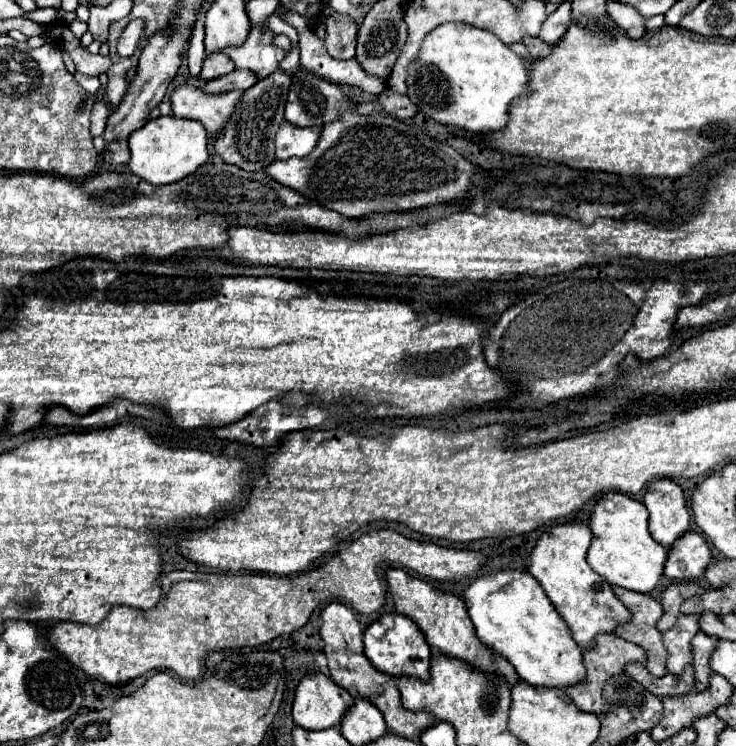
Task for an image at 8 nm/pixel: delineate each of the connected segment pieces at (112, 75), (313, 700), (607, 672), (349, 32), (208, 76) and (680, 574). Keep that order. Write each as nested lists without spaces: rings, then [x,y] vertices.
[[[140,44],[136,48],[136,54],[130,56],[130,58],[118,58],[116,56],[116,62],[112,66],[112,70],[108,70],[108,84],[106,84],[106,90],[104,90],[104,98],[108,102],[110,108],[118,108],[126,90],[128,90],[128,82],[126,82],[126,72],[136,68],[138,66],[138,58],[140,58],[140,52],[146,44]]]
[[[308,674],[296,688],[294,724],[304,730],[338,728],[354,698],[324,674]]]
[[[604,634],[600,638],[596,638],[596,646],[592,650],[586,650],[584,652],[584,666],[588,670],[586,674],[586,680],[572,686],[572,690],[566,690],[566,694],[572,698],[572,702],[584,710],[584,712],[590,712],[590,714],[596,714],[596,716],[602,716],[606,710],[608,710],[608,702],[604,700],[604,686],[610,678],[622,674],[626,670],[626,664],[630,662],[646,662],[646,654],[640,646],[628,642],[628,640],[622,640],[618,638],[616,634]]]
[[[332,14],[328,18],[326,40],[324,40],[328,54],[336,60],[354,58],[356,32],[358,32],[358,24],[352,22],[352,18],[348,18],[346,14]]]
[[[210,54],[210,56],[206,56],[206,60],[204,60],[200,78],[202,78],[202,80],[214,80],[214,78],[220,78],[220,76],[224,76],[224,74],[230,74],[232,70],[234,70],[232,60],[230,60],[226,54]]]
[[[688,532],[676,542],[676,546],[672,546],[672,550],[668,550],[664,574],[674,582],[692,582],[704,576],[704,570],[710,564],[712,552],[706,540],[696,532]]]

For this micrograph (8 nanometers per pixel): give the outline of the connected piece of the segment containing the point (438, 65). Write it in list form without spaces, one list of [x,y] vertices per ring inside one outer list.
[[[442,24],[424,38],[420,58],[408,68],[406,84],[408,98],[420,112],[472,134],[502,130],[508,124],[512,100],[530,94],[524,60],[492,32],[464,24]]]

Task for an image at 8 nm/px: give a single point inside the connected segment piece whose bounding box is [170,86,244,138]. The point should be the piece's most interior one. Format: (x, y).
(213, 110)

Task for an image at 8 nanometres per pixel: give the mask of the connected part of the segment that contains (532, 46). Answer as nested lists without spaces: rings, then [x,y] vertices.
[[[524,38],[524,46],[528,48],[528,52],[532,54],[532,58],[544,58],[546,54],[550,54],[552,46],[546,44],[540,38]]]

